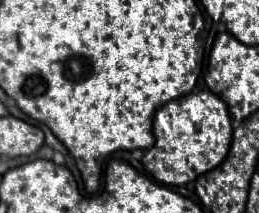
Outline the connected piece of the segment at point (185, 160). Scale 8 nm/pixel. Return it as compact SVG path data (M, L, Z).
M202 90L164 104L154 116L152 132L156 142L144 152L142 164L158 182L176 186L196 180L222 164L232 142L232 120L224 100L210 90Z

